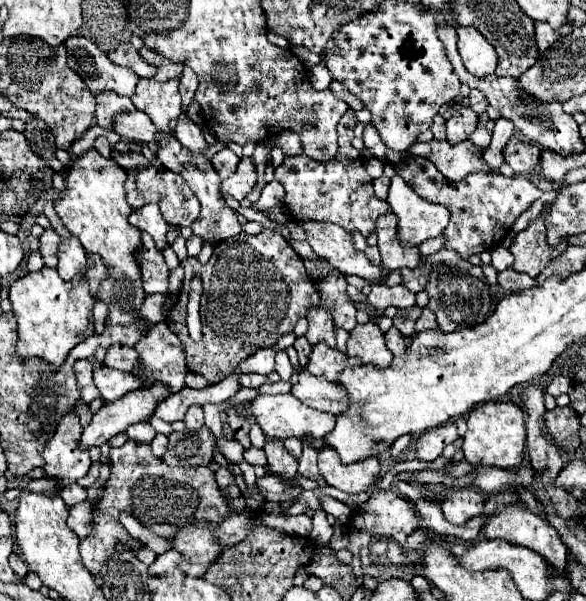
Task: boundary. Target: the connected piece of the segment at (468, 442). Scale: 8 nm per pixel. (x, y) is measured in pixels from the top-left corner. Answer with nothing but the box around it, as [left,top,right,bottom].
[464,401,526,469]

